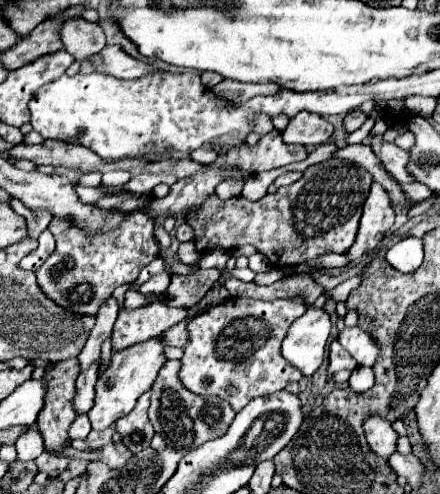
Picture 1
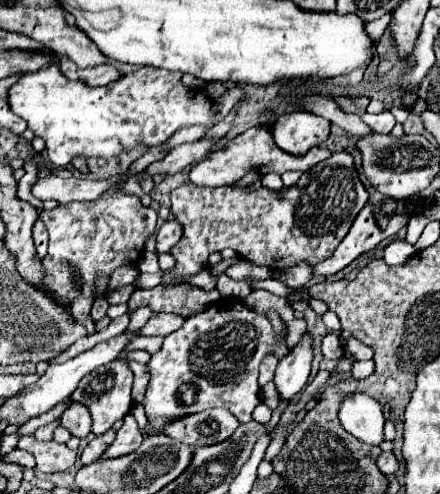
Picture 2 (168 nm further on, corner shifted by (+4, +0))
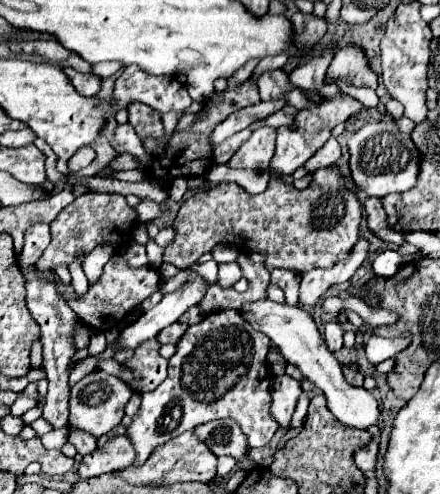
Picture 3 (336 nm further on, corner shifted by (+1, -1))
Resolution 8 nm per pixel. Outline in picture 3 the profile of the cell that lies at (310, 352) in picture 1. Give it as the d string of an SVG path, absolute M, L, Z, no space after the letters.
M277 376L271 394L273 394L273 406L271 406L273 418L279 422L279 426L289 426L297 400L303 394L301 382L291 376Z

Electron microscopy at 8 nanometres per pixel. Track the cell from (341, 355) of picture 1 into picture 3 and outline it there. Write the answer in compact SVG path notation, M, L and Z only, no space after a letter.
M327 322L325 330L323 330L323 338L325 344L329 348L329 352L337 352L343 348L343 328L339 322Z

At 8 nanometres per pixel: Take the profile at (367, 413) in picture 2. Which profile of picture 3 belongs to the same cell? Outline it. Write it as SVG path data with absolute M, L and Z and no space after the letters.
M263 300L263 302L251 302L245 304L241 308L243 318L247 318L247 322L257 328L263 330L271 342L275 346L279 346L281 354L285 356L287 362L295 364L305 378L309 378L317 388L323 390L325 398L327 398L327 406L333 412L333 416L351 428L359 428L359 430L367 430L369 426L375 426L379 420L379 404L373 398L373 394L365 388L355 388L351 384L347 384L347 380L343 378L343 370L341 364L337 362L337 358L327 350L315 320L311 318L309 312L301 310L299 306L289 306L289 304L275 304L271 300Z

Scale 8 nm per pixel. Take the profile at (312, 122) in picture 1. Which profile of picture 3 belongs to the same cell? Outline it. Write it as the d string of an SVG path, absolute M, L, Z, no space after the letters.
M341 96L341 98L327 98L327 102L323 102L323 106L317 106L315 110L301 110L291 126L277 128L277 150L269 170L275 170L275 176L293 174L331 138L331 132L337 124L345 122L351 114L359 112L361 108L363 104L359 100L351 96Z

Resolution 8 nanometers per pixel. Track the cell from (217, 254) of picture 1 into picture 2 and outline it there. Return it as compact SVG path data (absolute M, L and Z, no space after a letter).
M220 275L218 277L216 289L218 289L218 293L222 297L228 297L228 299L244 299L252 291L250 285L246 285L246 289L244 289L244 283L242 281L234 281L234 279L226 277L226 275Z

